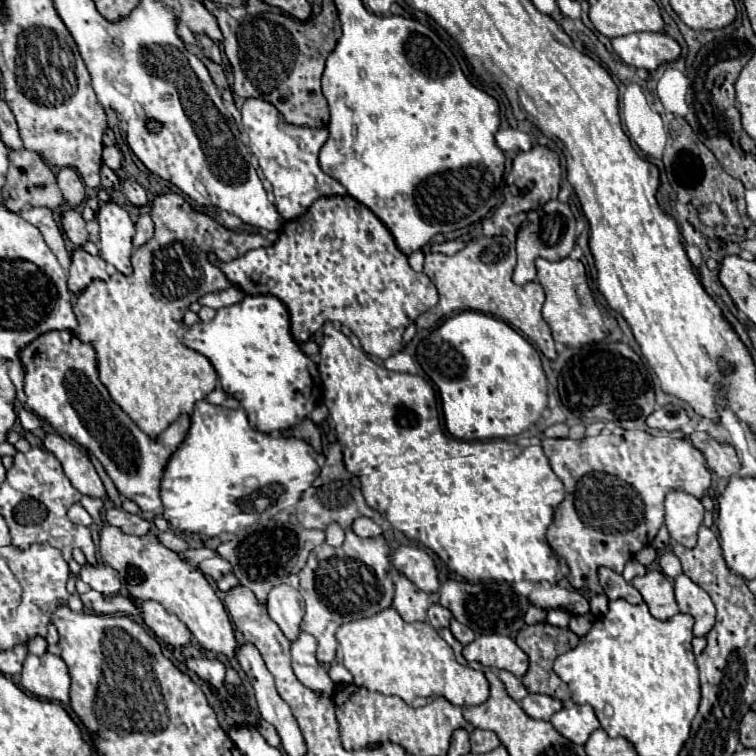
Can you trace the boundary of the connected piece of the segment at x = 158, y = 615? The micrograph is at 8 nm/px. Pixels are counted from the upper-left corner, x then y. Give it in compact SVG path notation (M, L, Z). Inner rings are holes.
M141 602L143 622L163 642L171 646L185 646L191 640L187 626L173 614L169 614L159 602Z

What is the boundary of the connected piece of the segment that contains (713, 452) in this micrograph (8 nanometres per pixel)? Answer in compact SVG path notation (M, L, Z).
M693 432L693 434L689 434L689 440L697 450L701 450L705 454L707 468L713 474L717 474L719 478L729 478L729 476L739 472L741 462L739 462L739 458L737 458L737 454L735 454L735 450L731 446L717 444L705 432Z

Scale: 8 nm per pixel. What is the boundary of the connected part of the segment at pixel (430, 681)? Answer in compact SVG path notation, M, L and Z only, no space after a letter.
M395 608L381 610L369 618L347 622L337 630L343 666L353 674L353 682L371 692L399 696L413 708L435 698L447 698L455 706L473 706L487 700L487 678L483 672L461 666L451 646L427 622L405 622Z

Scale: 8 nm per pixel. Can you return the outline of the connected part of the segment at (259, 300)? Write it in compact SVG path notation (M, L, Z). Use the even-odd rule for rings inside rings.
M245 296L233 306L219 308L213 320L187 328L181 340L211 360L223 390L241 402L251 426L259 432L269 434L299 424L319 400L311 358L291 338L289 312L275 296Z

